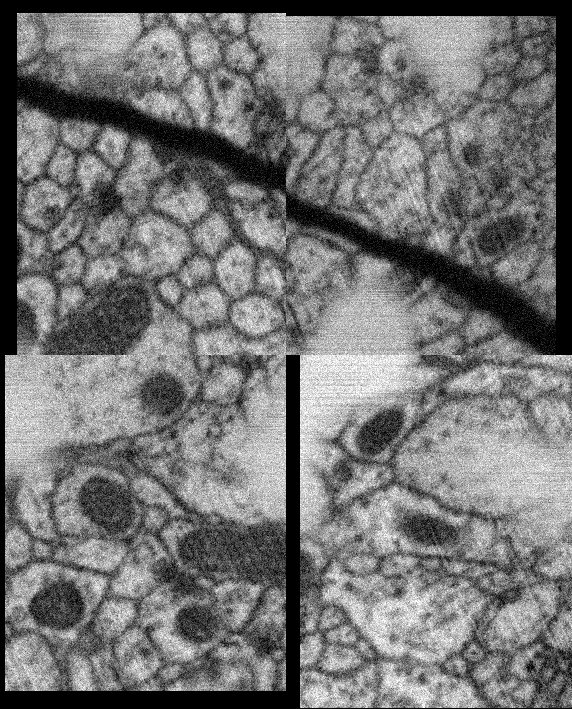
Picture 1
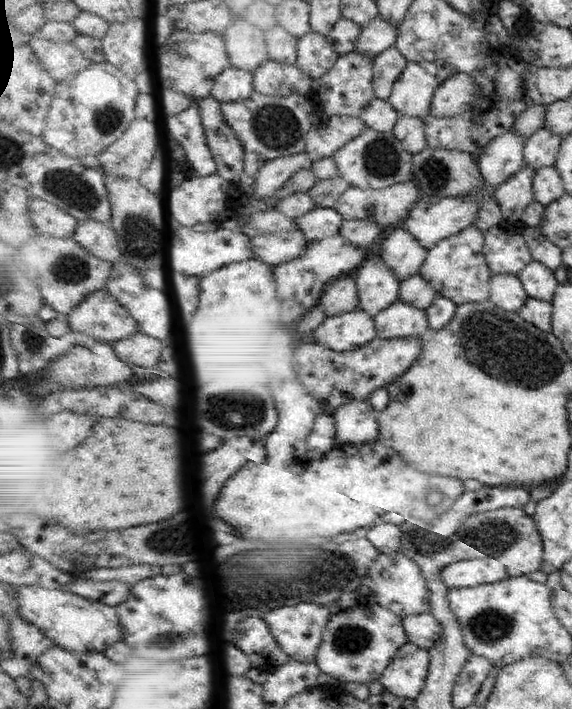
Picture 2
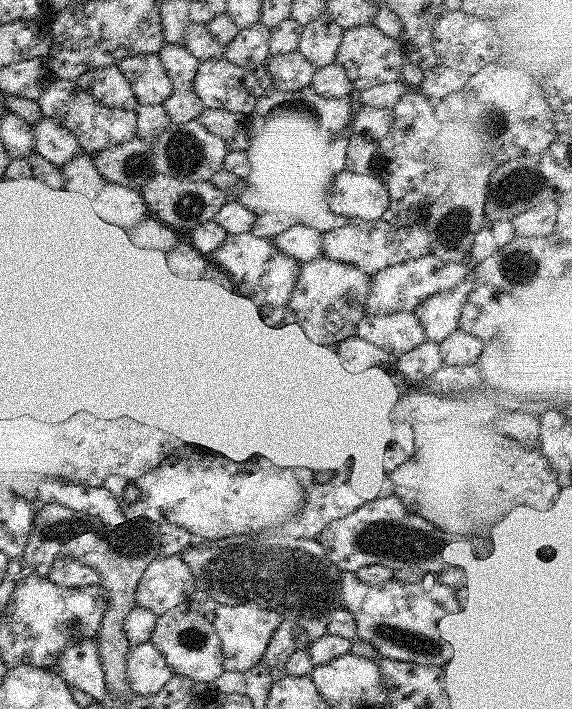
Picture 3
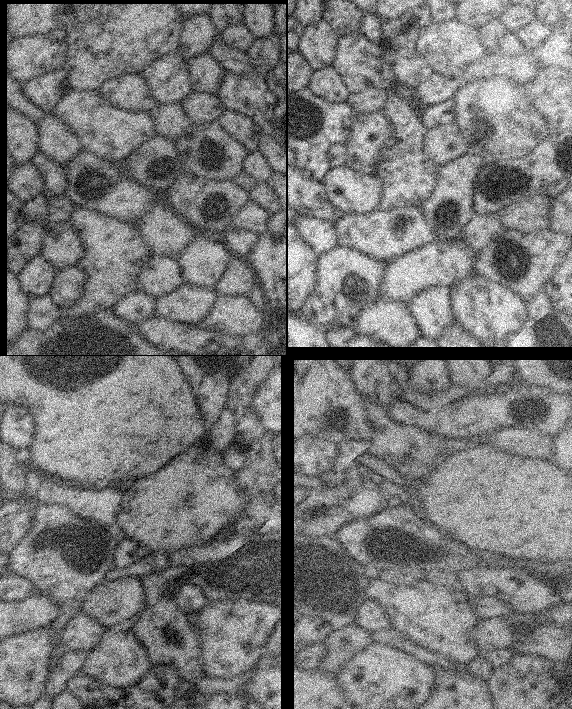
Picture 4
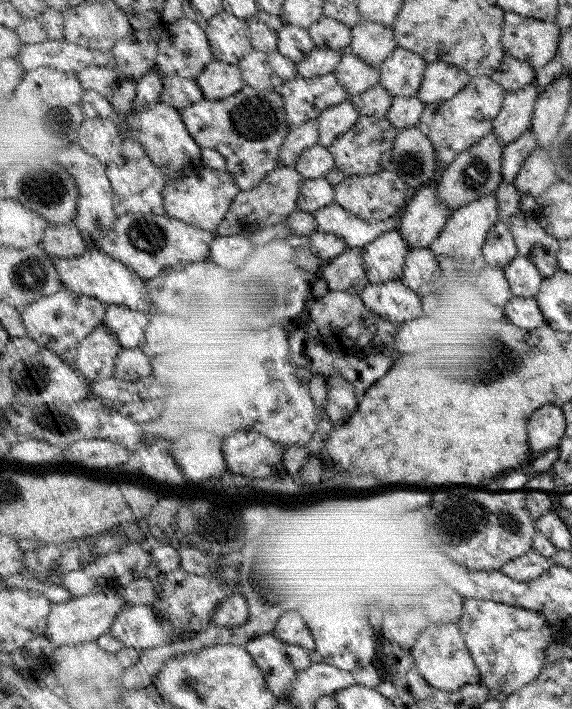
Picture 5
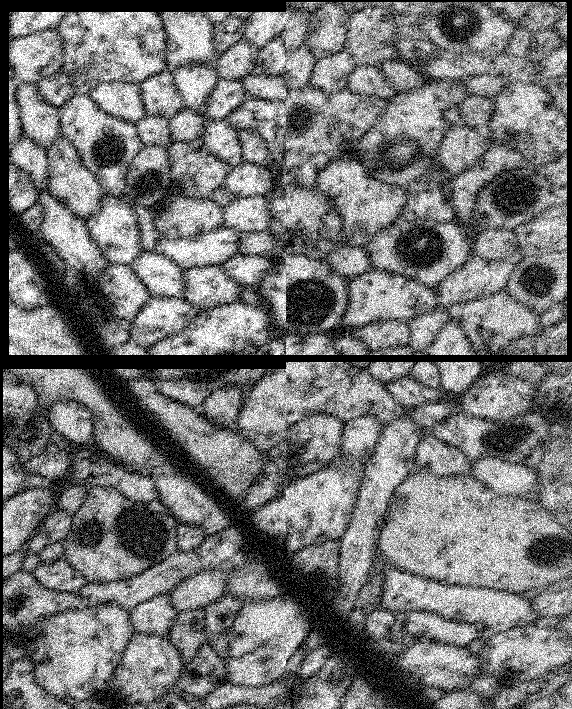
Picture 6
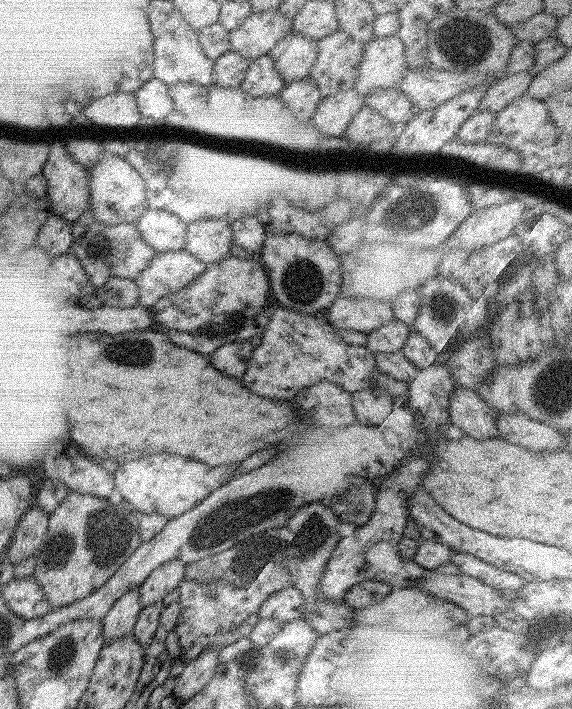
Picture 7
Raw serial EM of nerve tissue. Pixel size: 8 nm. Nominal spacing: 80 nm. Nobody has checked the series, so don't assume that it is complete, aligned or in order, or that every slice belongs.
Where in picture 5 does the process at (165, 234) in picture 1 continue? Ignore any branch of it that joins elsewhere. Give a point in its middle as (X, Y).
(459, 249)

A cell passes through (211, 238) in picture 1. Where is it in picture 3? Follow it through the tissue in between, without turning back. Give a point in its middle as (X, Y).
(152, 241)

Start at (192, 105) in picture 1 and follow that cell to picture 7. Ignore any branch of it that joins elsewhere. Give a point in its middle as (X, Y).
(223, 106)

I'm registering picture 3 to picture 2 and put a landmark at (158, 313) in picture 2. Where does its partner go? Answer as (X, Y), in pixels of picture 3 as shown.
(440, 313)

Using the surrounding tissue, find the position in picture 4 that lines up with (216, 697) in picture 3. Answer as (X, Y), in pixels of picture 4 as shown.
(198, 697)

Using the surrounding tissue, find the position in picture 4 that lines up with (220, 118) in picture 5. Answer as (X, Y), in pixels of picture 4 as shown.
(330, 119)

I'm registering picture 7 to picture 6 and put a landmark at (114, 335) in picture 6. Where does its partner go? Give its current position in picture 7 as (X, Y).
(123, 296)

